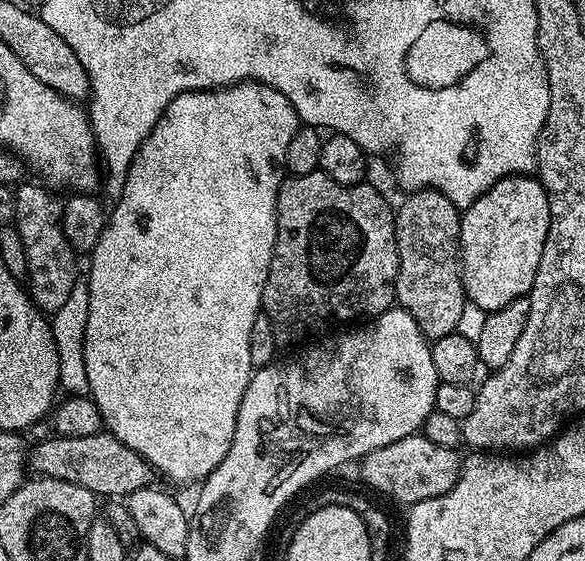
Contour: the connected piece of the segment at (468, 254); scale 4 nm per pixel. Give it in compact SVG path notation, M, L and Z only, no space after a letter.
M530 174L510 175L481 193L459 220L463 293L470 306L472 303L486 313L501 309L514 299L530 296L548 233L549 201L538 178Z

